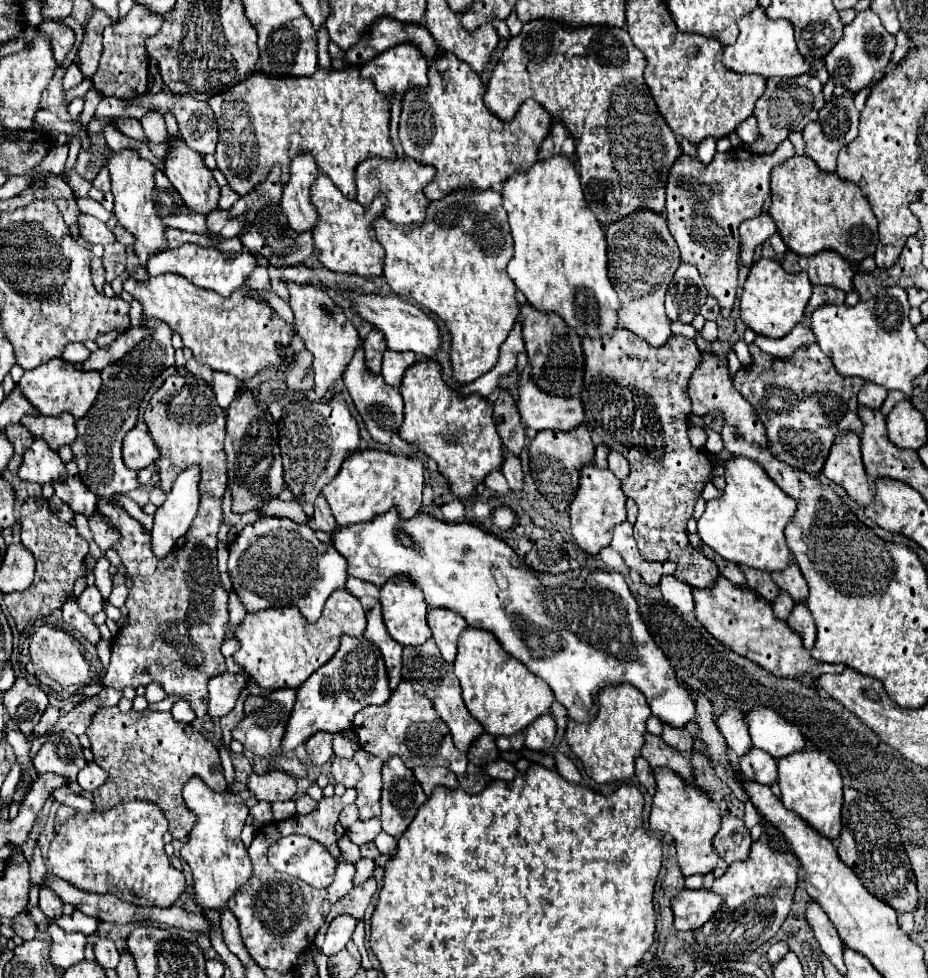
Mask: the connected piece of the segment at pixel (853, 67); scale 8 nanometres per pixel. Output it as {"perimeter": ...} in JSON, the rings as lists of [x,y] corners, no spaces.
{"perimeter":[[[862,10],[854,18],[854,22],[844,26],[844,36],[826,56],[826,68],[830,72],[830,78],[834,80],[834,84],[844,86],[848,92],[858,92],[868,82],[872,82],[876,74],[882,74],[886,70],[894,46],[894,36],[882,26],[880,18],[872,10]]]}

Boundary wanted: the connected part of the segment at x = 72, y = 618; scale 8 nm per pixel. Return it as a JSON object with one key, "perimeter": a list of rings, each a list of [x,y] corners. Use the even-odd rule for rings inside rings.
{"perimeter":[[[74,594],[66,596],[64,604],[62,604],[62,618],[68,626],[72,626],[74,630],[82,632],[92,644],[96,644],[100,640],[100,632],[92,620],[92,616],[88,616],[86,612],[80,610],[78,606],[78,598]]]}

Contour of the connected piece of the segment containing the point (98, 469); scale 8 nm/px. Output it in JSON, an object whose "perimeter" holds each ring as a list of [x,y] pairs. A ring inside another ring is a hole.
{"perimeter":[[[146,322],[146,326],[154,328],[154,332],[148,338],[144,338],[136,348],[132,348],[132,352],[128,352],[124,360],[104,368],[102,388],[98,392],[96,404],[92,404],[84,420],[76,420],[78,438],[72,444],[74,460],[78,464],[82,482],[92,492],[96,492],[96,496],[112,496],[114,492],[126,494],[140,486],[136,472],[126,468],[122,462],[122,454],[120,454],[122,438],[126,436],[126,432],[130,432],[136,426],[138,406],[144,400],[146,392],[150,390],[148,388],[150,382],[160,374],[160,372],[152,372],[154,366],[168,368],[174,364],[174,348],[170,342],[172,330],[164,324],[152,324],[152,322]]]}

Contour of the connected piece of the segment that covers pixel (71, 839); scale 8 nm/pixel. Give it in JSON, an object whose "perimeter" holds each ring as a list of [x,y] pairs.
{"perimeter":[[[126,802],[108,812],[78,812],[62,828],[48,850],[48,864],[54,874],[72,886],[114,894],[124,902],[140,906],[174,906],[174,902],[186,890],[186,880],[176,870],[164,852],[162,836],[168,830],[168,822],[160,808],[152,802]]]}

